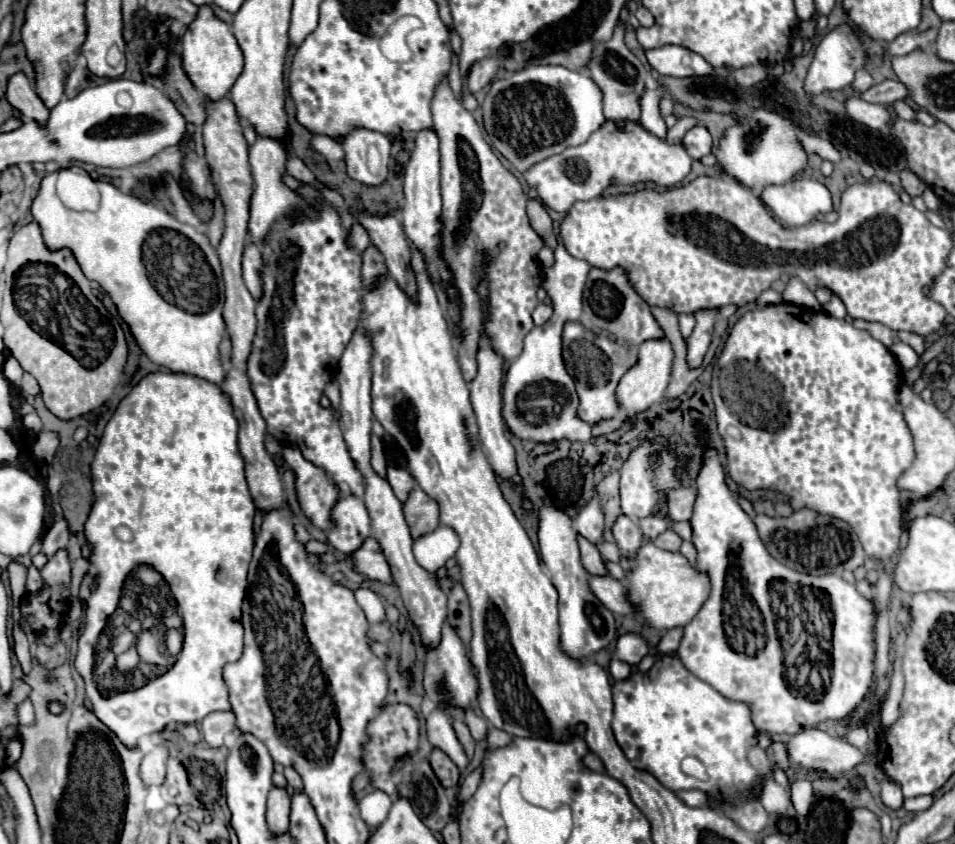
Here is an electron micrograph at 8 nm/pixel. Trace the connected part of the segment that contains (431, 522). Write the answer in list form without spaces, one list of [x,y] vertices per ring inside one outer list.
[[[419,488],[413,490],[407,502],[403,504],[403,514],[413,538],[431,532],[439,526],[439,504]]]

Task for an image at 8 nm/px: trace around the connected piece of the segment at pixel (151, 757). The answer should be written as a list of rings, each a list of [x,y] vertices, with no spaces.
[[[157,748],[143,758],[141,776],[147,784],[161,784],[163,782],[163,778],[165,778],[165,758],[167,758],[165,748]]]

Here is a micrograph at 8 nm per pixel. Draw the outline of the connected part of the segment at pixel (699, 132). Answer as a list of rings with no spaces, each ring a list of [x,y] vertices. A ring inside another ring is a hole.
[[[693,128],[683,138],[683,146],[695,158],[701,156],[703,152],[709,152],[711,150],[711,138],[709,138],[709,134],[703,134],[703,132],[707,132],[707,130],[705,128]]]

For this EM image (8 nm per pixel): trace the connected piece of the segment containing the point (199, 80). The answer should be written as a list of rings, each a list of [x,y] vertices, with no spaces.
[[[207,6],[199,8],[197,18],[189,24],[187,32],[179,38],[177,52],[181,58],[181,66],[191,80],[191,84],[211,102],[227,96],[237,76],[243,72],[243,54],[237,46],[237,40],[231,32],[231,26],[213,16]]]

